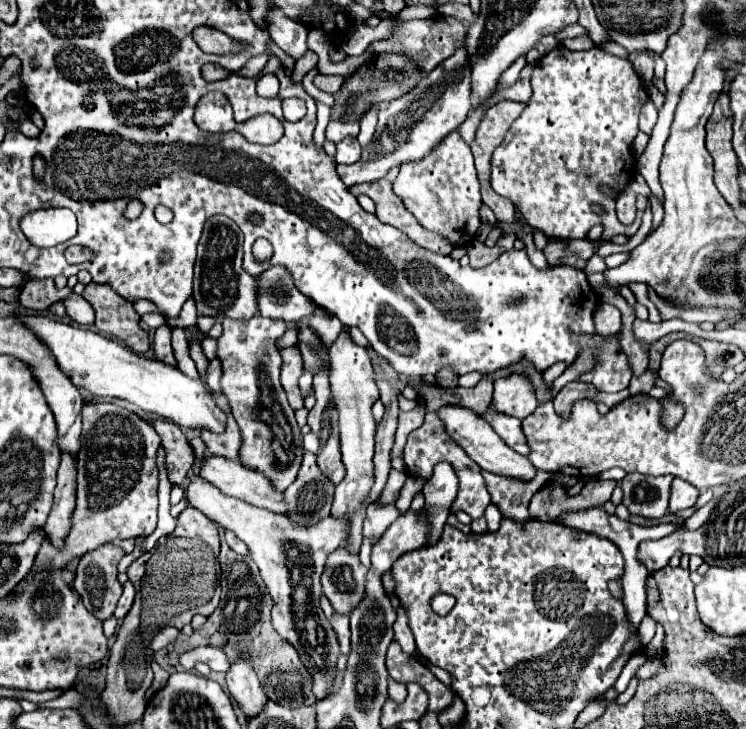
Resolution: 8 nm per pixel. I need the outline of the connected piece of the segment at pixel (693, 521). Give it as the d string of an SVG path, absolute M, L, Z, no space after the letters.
M711 500L709 504L705 504L703 508L699 508L691 518L687 518L685 520L685 528L689 528L689 530L695 530L695 528L699 528L699 526L703 526L709 518L711 518L711 514L713 514L713 510L717 508L717 502L719 500Z

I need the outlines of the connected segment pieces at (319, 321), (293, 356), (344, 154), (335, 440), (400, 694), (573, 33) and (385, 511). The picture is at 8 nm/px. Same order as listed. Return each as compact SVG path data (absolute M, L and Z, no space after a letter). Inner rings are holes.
M315 308L315 312L309 316L309 326L311 330L321 338L323 346L325 346L325 352L329 352L333 340L341 334L343 330L343 324L339 322L339 318L331 312L327 312L325 308Z
M289 346L281 352L283 356L283 366L281 366L281 384L283 384L283 390L287 392L287 398L289 398L289 404L299 410L303 408L303 396L301 396L301 390L299 390L299 376L303 374L303 356L299 352L297 346Z
M347 136L337 144L337 164L353 164L361 158L361 144L355 136Z
M335 430L329 438L329 442L317 452L317 464L321 466L321 470L327 474L327 478L331 478L335 484L343 480L345 476L345 466L341 462L341 440L339 440L339 432Z
M389 678L389 696L395 700L395 702L403 702L405 696L407 696L407 688L405 684L397 684L393 678Z
M571 24L571 26L567 26L565 30L557 32L555 38L561 42L561 40L565 40L565 38L577 38L577 36L583 36L583 34L587 34L587 30L585 30L581 24Z
M369 504L366 510L366 518L363 523L363 535L369 540L371 544L375 544L383 532L400 516L399 511L394 504L387 506L377 506ZM389 516L389 518L387 518Z

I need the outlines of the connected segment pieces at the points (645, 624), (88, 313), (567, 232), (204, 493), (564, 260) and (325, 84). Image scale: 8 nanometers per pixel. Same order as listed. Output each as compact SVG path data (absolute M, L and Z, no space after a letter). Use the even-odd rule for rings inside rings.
M648 614L643 618L638 631L638 637L643 646L647 646L655 635L656 623Z
M71 294L69 298L63 300L65 302L65 308L67 308L67 314L73 322L79 322L79 324L87 324L87 322L93 322L95 320L95 310L89 302L85 302L83 296L79 294Z
M557 46L535 64L531 86L533 100L527 102L523 114L513 122L503 144L492 155L490 182L493 190L509 196L515 206L521 206L527 222L535 228L541 228L549 236L571 238L573 228L581 228L581 238L585 238L587 230L595 224L603 226L603 240L609 240L617 234L633 236L641 226L647 198L637 198L637 218L633 224L625 226L615 216L615 198L601 190L601 186L609 186L613 194L619 196L627 190L631 178L637 172L631 144L639 132L639 112L649 96L633 64L625 58L605 54L599 48L591 48L587 52L573 52L565 46ZM591 202L599 202L607 210L607 216L593 214L589 208Z
M201 438L189 440L197 460L191 482L187 486L187 500L189 506L201 510L207 518L221 524L223 528L235 532L247 548L249 556L261 570L261 578L269 590L273 600L271 608L271 622L277 634L287 640L297 652L309 674L313 676L313 696L317 700L327 698L333 694L333 684L337 684L337 658L339 658L339 642L331 622L325 618L319 596L321 596L321 574L325 570L325 562L333 550L337 550L345 542L345 522L333 520L331 516L321 520L317 526L301 528L289 524L285 516L277 516L265 508L257 508L245 504L243 500L231 498L221 494L215 486L201 480L197 476L197 464L205 456L205 444Z
M549 242L543 252L545 252L547 262L549 262L551 266L555 266L555 264L559 264L559 262L561 262L561 264L569 264L569 266L573 266L573 268L583 268L583 266L585 266L585 260L579 260L579 258L567 254L561 242Z
M317 74L313 82L315 82L315 86L317 86L319 90L331 92L331 94L335 94L335 92L341 88L341 76L327 76L327 74Z

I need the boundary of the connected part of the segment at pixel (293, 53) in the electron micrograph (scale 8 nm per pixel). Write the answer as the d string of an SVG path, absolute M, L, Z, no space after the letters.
M273 10L267 18L269 34L273 42L293 60L299 60L307 52L307 28L287 18L283 12Z

